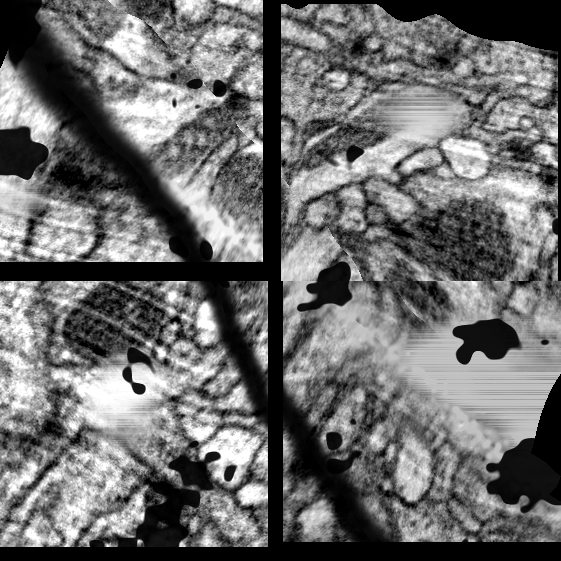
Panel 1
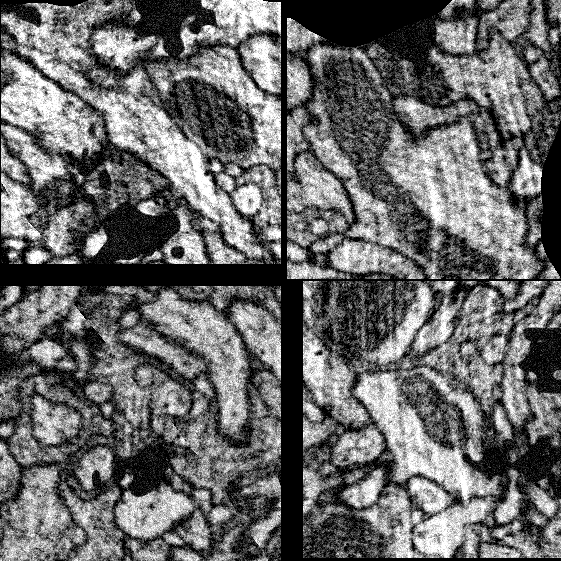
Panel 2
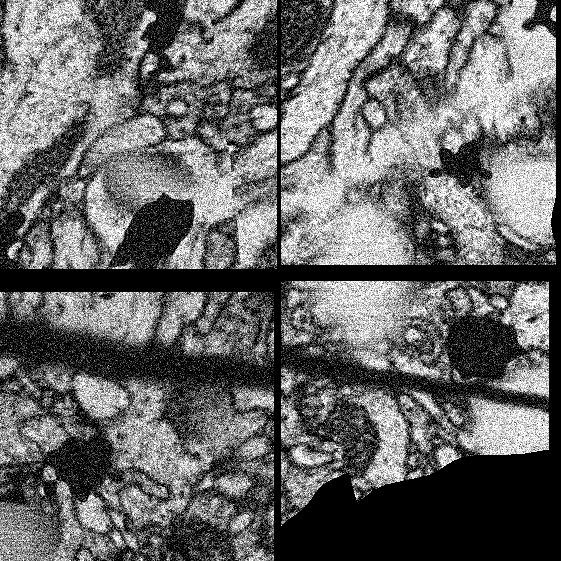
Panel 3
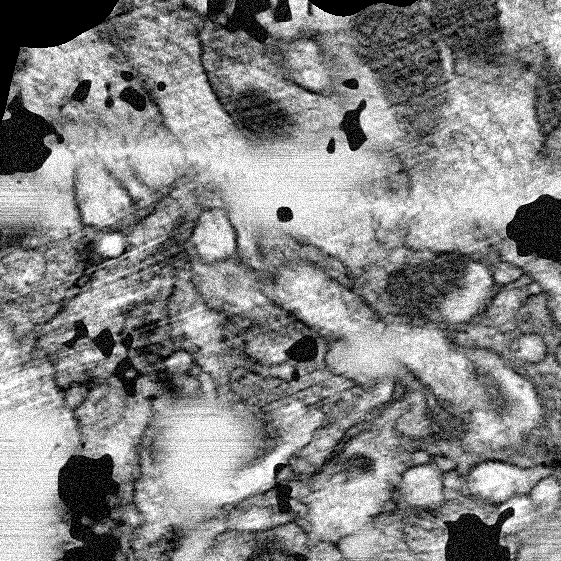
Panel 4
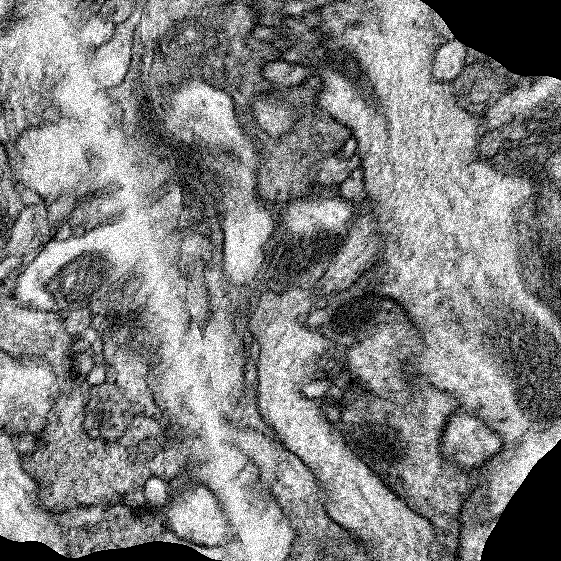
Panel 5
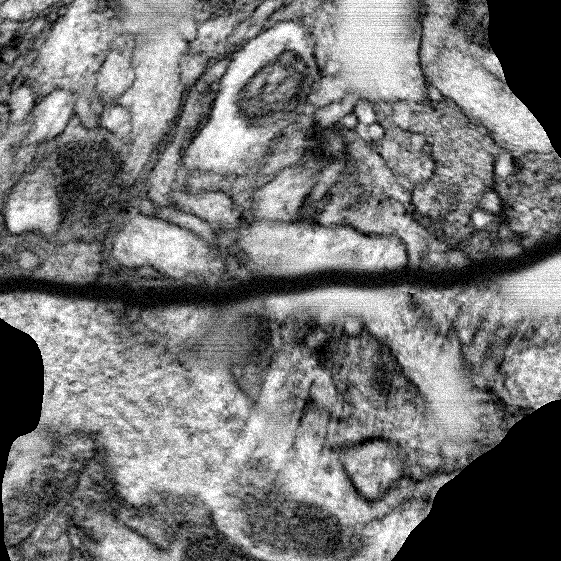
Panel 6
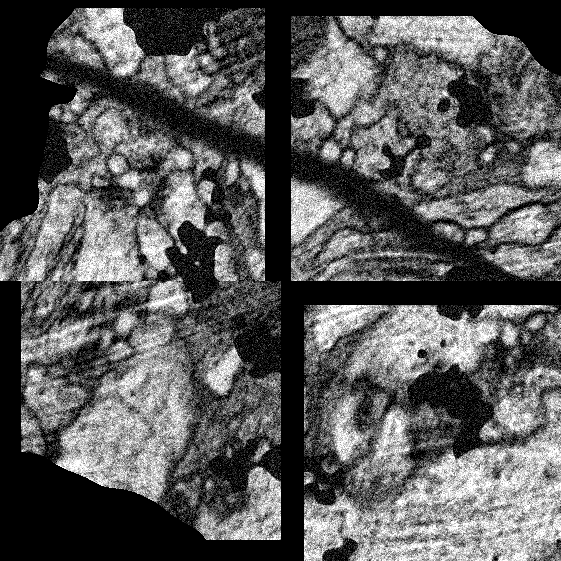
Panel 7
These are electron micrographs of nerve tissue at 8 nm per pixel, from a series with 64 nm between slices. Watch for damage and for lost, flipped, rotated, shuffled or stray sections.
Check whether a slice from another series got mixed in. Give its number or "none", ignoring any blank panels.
none

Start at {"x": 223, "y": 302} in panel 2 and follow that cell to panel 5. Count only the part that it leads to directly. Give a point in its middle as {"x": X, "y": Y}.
{"x": 244, "y": 414}

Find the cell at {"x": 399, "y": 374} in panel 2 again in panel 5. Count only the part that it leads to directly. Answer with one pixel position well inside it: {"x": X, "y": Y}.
{"x": 201, "y": 114}

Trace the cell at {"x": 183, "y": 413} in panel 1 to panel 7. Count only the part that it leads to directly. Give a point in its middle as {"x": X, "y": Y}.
{"x": 475, "y": 235}

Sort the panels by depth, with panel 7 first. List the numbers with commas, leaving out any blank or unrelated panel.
7, 6, 5, 4, 3, 2, 1

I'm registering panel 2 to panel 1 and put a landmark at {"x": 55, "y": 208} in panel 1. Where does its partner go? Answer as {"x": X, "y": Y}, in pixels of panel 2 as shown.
{"x": 310, "y": 72}

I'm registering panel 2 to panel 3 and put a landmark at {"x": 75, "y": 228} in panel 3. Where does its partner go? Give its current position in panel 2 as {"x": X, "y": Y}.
{"x": 441, "y": 308}

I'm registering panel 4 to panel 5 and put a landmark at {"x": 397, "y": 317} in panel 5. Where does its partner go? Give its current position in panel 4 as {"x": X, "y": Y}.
{"x": 396, "y": 164}

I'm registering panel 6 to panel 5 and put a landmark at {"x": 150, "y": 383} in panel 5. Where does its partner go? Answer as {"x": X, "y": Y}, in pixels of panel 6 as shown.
{"x": 380, "y": 191}

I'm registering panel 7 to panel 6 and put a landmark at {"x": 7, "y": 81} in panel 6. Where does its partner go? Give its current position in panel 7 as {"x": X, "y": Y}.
{"x": 99, "y": 325}

